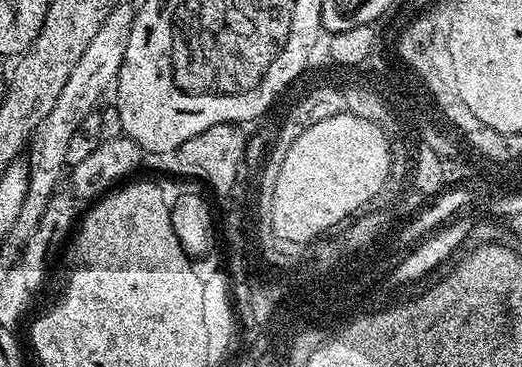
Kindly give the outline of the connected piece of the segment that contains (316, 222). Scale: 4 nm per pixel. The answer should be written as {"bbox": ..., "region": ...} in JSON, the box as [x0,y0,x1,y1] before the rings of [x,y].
{"bbox":[276,112,391,241],"region":[[[344,112],[312,126],[304,125],[298,131],[298,143],[293,155],[284,158],[284,175],[278,182],[279,191],[276,193],[276,227],[281,228],[281,233],[287,234],[289,239],[311,241],[317,230],[323,230],[323,226],[331,226],[335,218],[343,218],[343,214],[347,214],[351,206],[359,206],[363,198],[371,198],[371,194],[379,190],[383,174],[389,174],[387,153],[390,151],[391,144],[386,131],[361,115]]]}

